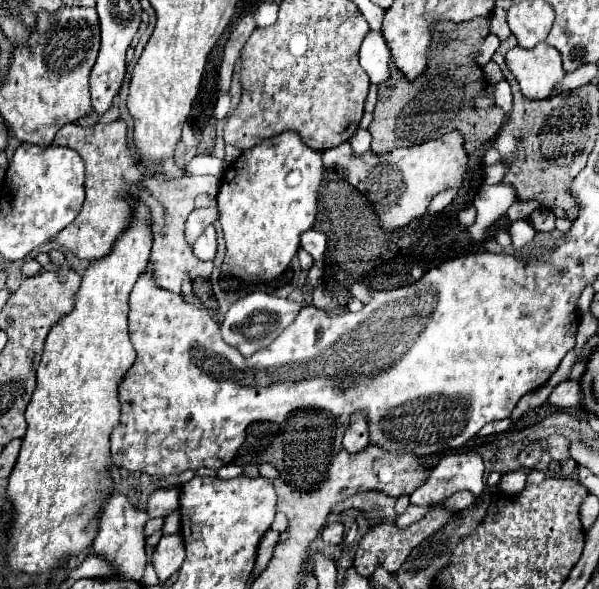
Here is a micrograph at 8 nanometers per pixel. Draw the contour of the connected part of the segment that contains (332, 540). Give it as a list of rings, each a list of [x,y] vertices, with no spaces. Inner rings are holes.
[[[330,524],[330,526],[326,526],[322,530],[322,540],[326,544],[340,544],[342,534],[344,534],[344,526],[342,524]]]

